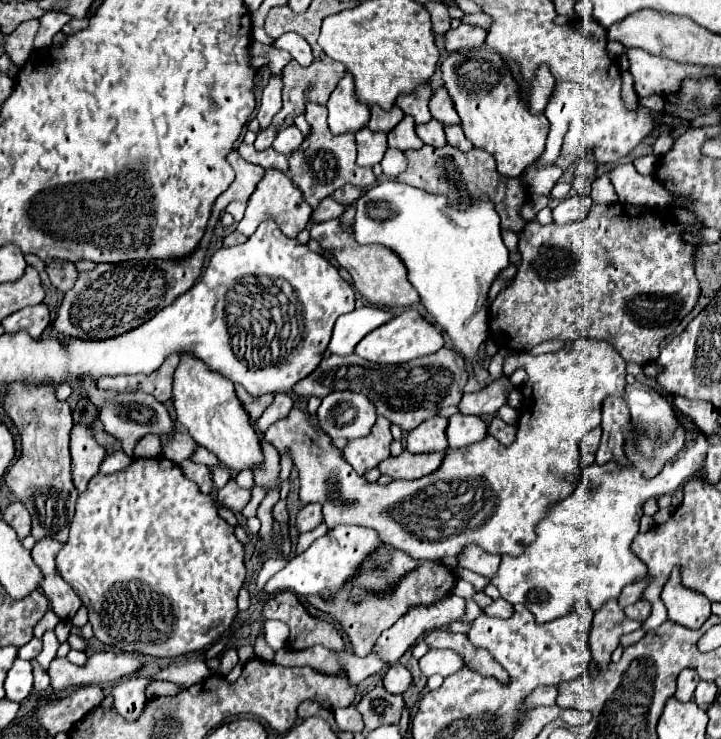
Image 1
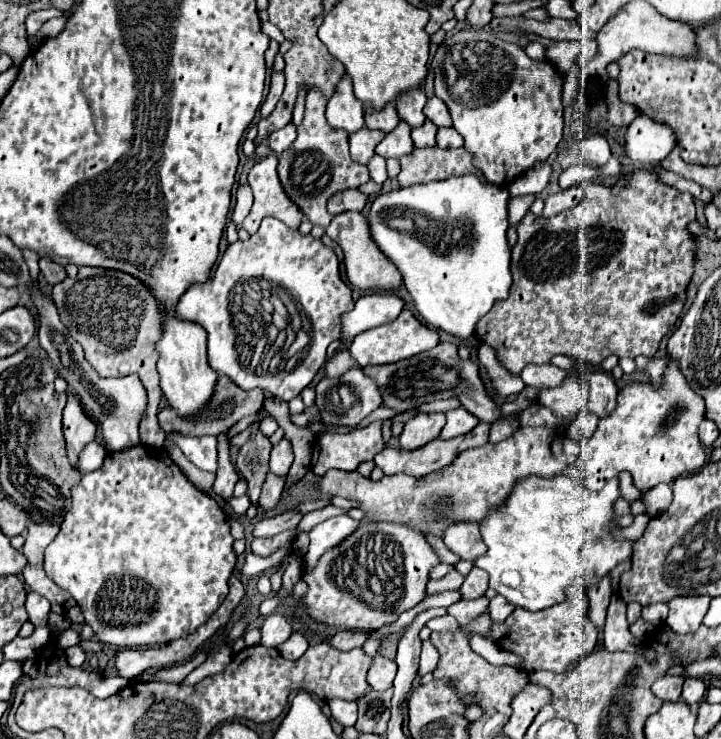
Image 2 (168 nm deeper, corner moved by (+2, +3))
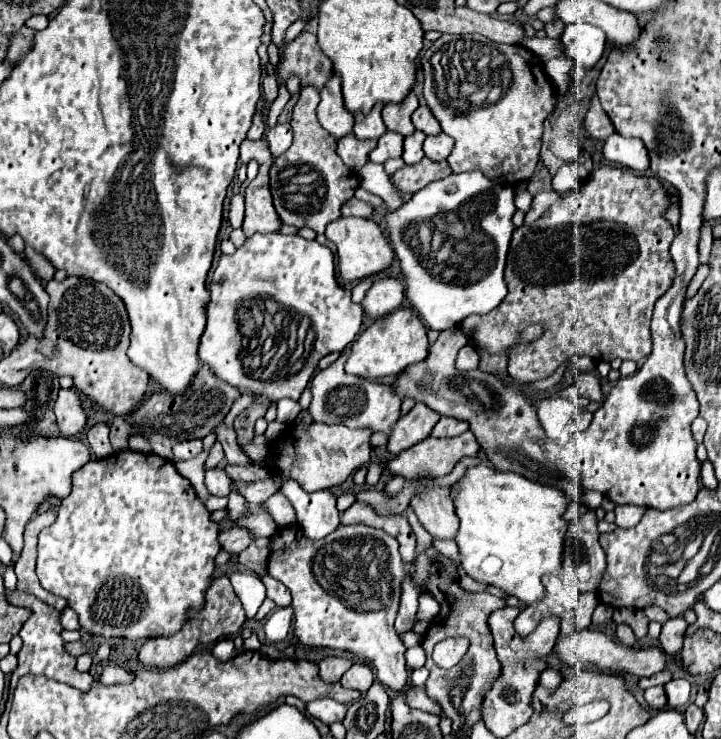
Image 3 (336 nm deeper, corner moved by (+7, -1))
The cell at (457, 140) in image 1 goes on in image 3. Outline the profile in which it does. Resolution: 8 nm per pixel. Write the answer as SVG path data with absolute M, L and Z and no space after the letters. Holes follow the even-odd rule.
M436 134L436 136L428 136L424 140L424 154L430 160L446 160L446 156L452 152L454 148L454 140L448 134Z

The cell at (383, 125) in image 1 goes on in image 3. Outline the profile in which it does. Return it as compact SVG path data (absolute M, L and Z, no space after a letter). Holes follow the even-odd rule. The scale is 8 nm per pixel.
M376 104L376 108L372 108L372 112L368 114L356 114L356 124L354 124L354 134L360 140L366 138L380 138L386 132L386 124L382 120L382 104Z

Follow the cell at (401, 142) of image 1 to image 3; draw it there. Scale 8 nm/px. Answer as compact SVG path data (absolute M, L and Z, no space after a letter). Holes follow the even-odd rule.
M388 130L378 140L378 146L370 154L370 160L378 162L378 164L384 164L388 158L400 158L402 156L402 144L404 144L404 136L400 136L398 132Z

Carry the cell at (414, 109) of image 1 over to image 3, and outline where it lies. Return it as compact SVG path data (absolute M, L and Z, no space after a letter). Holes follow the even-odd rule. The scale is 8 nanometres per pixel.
M410 92L400 104L386 104L382 110L386 128L392 132L398 132L402 136L410 136L416 130L410 120L410 116L416 108L418 108L418 98L414 92Z

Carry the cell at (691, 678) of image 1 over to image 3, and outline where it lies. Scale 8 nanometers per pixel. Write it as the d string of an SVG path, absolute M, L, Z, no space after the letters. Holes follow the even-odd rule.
M654 686L654 688L644 690L644 700L646 700L646 704L648 704L652 710L664 710L666 704L668 704L664 686Z

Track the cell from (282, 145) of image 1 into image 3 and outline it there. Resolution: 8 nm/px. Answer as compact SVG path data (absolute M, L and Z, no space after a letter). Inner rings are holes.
M276 124L272 130L266 132L266 138L270 144L272 156L280 156L292 144L292 126L290 124Z

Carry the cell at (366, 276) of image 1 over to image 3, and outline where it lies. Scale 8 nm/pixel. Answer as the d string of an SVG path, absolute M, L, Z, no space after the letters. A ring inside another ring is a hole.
M338 218L336 222L330 222L326 228L326 238L332 240L338 248L338 268L342 282L354 282L362 280L366 276L374 276L378 272L384 272L394 262L394 252L384 238L380 226L374 220L366 218Z

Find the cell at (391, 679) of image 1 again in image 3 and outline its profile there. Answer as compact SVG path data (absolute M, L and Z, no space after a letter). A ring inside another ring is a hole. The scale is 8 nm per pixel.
M354 662L352 668L340 678L340 682L344 682L344 688L354 688L354 690L360 690L360 692L368 692L370 686L374 684L374 672L368 664Z

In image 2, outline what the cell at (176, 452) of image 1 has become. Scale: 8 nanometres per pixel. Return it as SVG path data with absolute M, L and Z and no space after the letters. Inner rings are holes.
M175 434L169 440L173 440L181 452L199 468L207 472L217 470L217 440L215 436L201 436L201 438L191 438L191 436L181 436Z

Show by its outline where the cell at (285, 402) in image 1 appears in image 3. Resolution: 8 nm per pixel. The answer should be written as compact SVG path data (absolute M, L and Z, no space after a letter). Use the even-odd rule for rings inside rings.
M216 441L215 444L212 446L207 460L204 465L205 471L214 468L224 459L224 451L222 445Z

